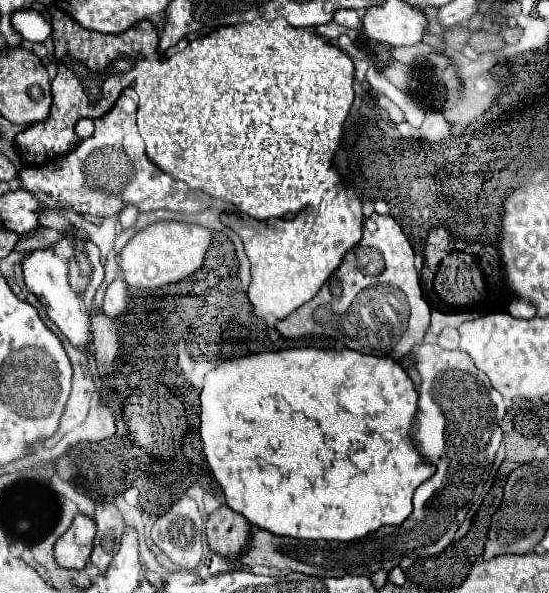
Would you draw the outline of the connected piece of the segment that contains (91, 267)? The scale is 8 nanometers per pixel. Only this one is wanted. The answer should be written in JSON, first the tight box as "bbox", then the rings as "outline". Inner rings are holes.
{"bbox":[22,234,104,354],"outline":[[[66,234],[66,238],[58,242],[54,250],[34,250],[22,262],[28,290],[42,302],[48,318],[62,330],[70,344],[84,354],[92,352],[90,308],[94,292],[104,278],[104,268],[98,254],[98,248],[88,240],[82,242],[74,234]]]}

